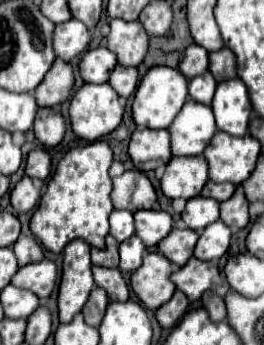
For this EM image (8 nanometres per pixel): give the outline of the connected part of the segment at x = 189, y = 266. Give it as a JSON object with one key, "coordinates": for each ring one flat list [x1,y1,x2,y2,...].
{"coordinates":[[194,256,186,262,186,266,172,272,172,282,190,298,190,302,198,300,206,290,218,292,228,288,214,262,202,262]]}

